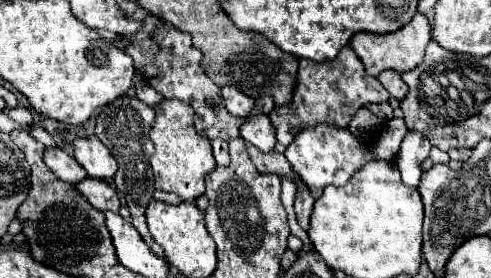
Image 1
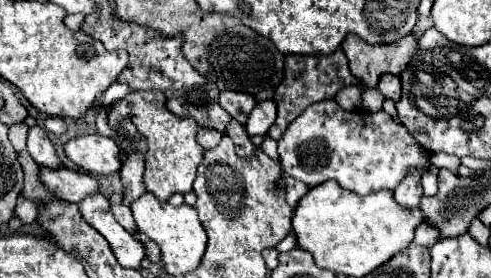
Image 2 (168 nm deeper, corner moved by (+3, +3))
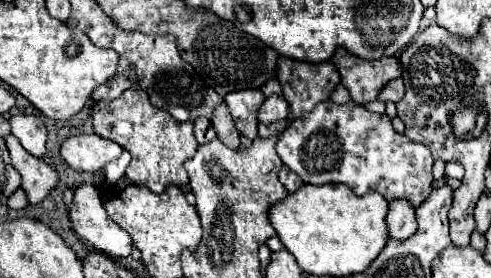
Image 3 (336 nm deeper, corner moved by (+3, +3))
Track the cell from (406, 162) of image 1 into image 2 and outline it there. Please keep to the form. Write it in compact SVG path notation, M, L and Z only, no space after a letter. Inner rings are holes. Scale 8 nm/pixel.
M411 173L411 177L405 177L397 189L393 191L393 197L395 201L401 205L401 207L419 207L421 203L421 197L423 197L423 189L421 189L421 173Z

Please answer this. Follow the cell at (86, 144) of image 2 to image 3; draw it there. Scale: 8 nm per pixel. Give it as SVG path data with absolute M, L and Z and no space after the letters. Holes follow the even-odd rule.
M75 135L69 137L61 145L61 157L75 171L97 173L103 171L105 165L117 159L123 153L123 147L111 139L103 139L99 135Z

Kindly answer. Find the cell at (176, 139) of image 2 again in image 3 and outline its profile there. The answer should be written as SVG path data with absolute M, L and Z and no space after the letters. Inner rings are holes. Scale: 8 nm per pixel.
M129 89L113 101L101 101L93 107L91 117L97 135L117 141L131 153L133 159L125 175L133 183L145 185L155 193L161 193L169 185L183 187L189 183L183 163L191 159L199 147L193 137L193 121L177 121L167 111L153 107L143 89Z

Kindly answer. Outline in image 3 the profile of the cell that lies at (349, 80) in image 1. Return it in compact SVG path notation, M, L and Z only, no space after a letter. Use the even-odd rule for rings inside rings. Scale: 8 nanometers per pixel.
M279 57L279 61L277 61L277 79L283 87L283 97L289 103L289 115L287 115L287 121L279 121L279 123L271 123L271 125L259 125L259 135L261 137L273 137L273 135L283 133L293 119L311 111L317 103L327 101L329 95L333 93L335 85L341 83L339 71L335 69L333 61L307 63L307 61L295 61L295 59L289 59L289 57Z

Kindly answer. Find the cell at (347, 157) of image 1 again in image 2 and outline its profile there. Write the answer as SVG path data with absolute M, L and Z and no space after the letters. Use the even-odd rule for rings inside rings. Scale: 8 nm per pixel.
M335 99L307 107L277 141L283 171L309 187L335 179L341 187L357 195L369 195L379 189L395 189L413 169L427 171L431 167L429 153L391 115L377 111L363 117L359 113L363 111L341 109Z

